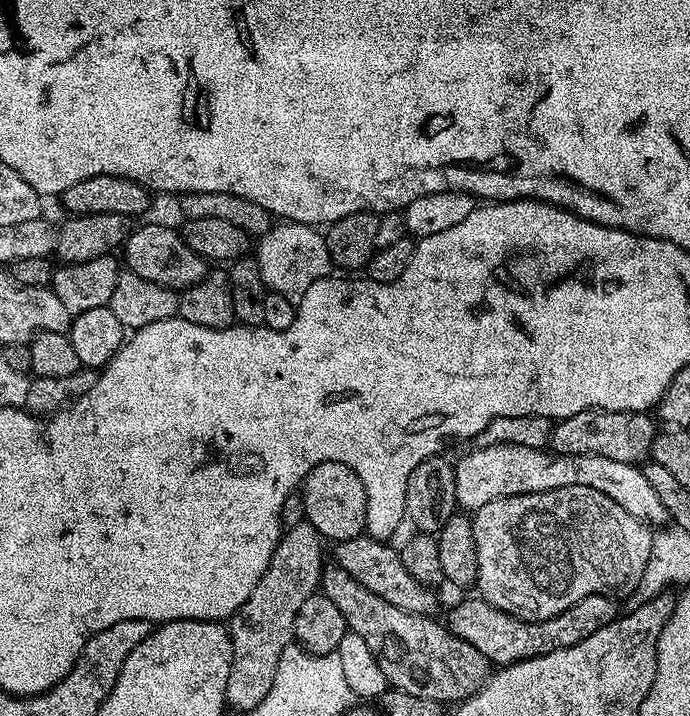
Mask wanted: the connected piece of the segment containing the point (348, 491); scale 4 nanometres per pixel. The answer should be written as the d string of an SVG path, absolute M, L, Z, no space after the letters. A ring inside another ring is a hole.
M322 462L318 466L314 466L304 480L302 495L307 523L312 524L314 530L325 541L339 542L341 540L349 540L365 531L368 522L366 490L362 486L362 478L358 478L358 474L354 470L350 470L350 466L346 466L342 462Z

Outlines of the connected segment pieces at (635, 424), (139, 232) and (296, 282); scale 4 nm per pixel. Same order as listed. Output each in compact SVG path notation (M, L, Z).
M591 408L559 421L552 429L550 448L558 454L596 454L602 458L614 458L614 462L639 465L649 459L652 440L658 433L650 417L643 412L611 412L605 408Z
M164 224L133 227L122 245L123 252L122 260L127 271L138 274L138 278L146 278L146 282L158 282L158 286L166 286L173 290L183 290L202 282L210 271L209 261L190 250L190 246L177 229L175 232Z
M291 222L277 223L262 234L256 244L254 259L259 264L265 287L293 302L298 302L314 282L329 275L333 267L325 235L313 225Z

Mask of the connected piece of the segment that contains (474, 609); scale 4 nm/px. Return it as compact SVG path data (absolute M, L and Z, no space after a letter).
M590 594L590 598L582 598L582 602L574 602L562 614L545 620L520 620L516 616L506 614L484 600L460 600L448 612L446 627L453 636L468 640L474 650L478 650L493 665L517 664L541 654L550 654L550 650L562 650L566 646L574 646L582 642L582 638L590 638L602 626L616 623L617 601L610 596Z

